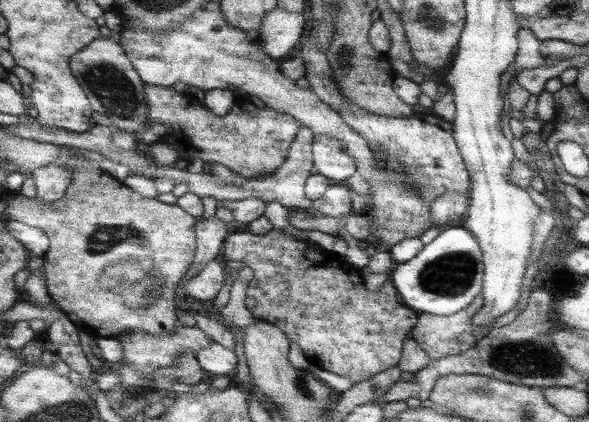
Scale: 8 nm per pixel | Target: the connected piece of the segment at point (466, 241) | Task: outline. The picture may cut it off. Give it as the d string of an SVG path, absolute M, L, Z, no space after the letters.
M440 228L440 234L428 242L414 258L398 264L390 272L390 282L398 292L398 300L404 302L404 308L418 314L432 314L438 318L452 316L472 304L476 296L482 294L482 252L478 240L462 228Z

